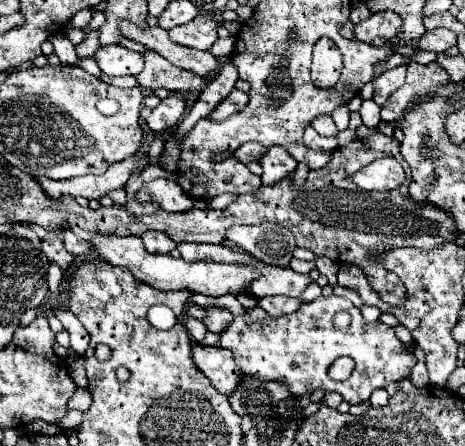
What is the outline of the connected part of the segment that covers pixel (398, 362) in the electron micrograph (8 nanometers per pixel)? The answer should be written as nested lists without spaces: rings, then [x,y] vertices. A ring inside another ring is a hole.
[[[320,296],[310,304],[302,304],[296,312],[278,318],[270,318],[266,310],[256,306],[254,310],[246,310],[246,314],[236,316],[234,322],[222,332],[220,340],[222,348],[228,348],[234,354],[234,360],[244,374],[262,380],[282,380],[294,396],[302,396],[304,392],[312,392],[316,388],[338,392],[348,404],[362,404],[374,390],[384,388],[388,382],[408,378],[410,370],[418,362],[414,352],[396,338],[394,328],[382,324],[380,320],[366,324],[360,310],[352,302],[338,296]],[[340,310],[352,316],[352,324],[346,330],[334,328],[334,316]],[[252,320],[264,320],[264,326],[252,332],[248,328]],[[340,356],[350,356],[356,362],[356,368],[348,380],[334,382],[328,378],[326,370],[334,358]]]

